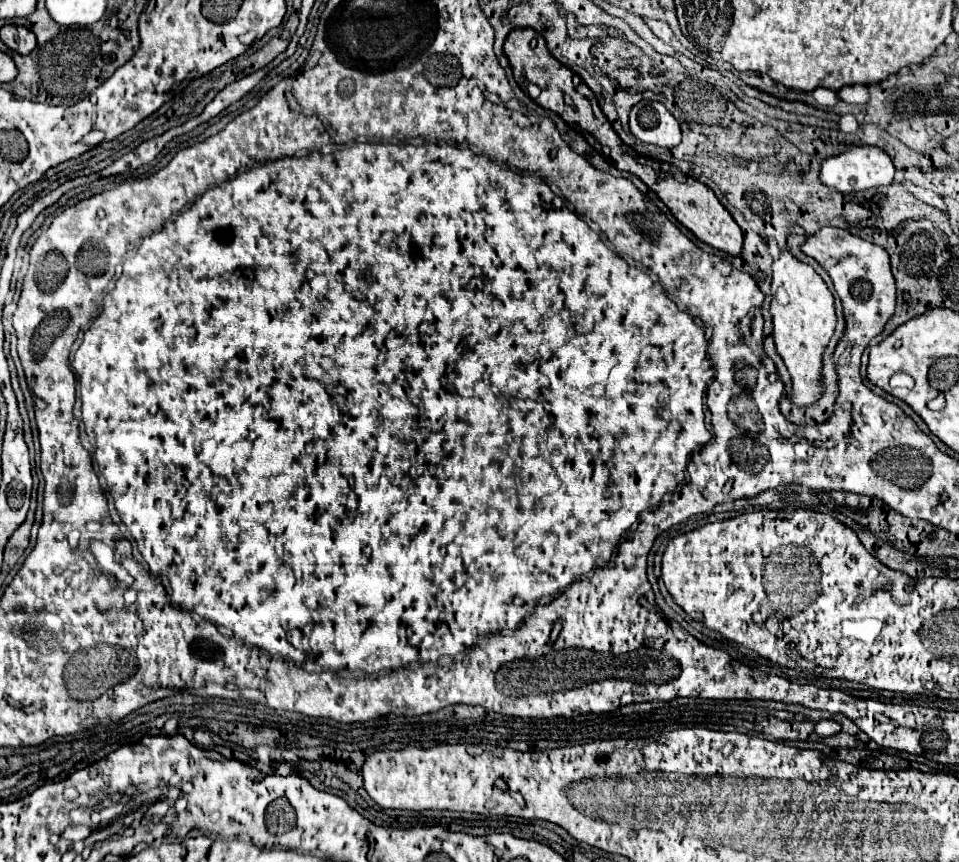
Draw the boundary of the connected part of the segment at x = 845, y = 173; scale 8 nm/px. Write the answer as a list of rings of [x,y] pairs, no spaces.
[[[850,147],[844,153],[830,157],[822,161],[822,183],[840,191],[840,193],[854,193],[854,191],[864,191],[872,187],[882,187],[882,185],[892,185],[894,181],[894,165],[892,159],[878,147]]]

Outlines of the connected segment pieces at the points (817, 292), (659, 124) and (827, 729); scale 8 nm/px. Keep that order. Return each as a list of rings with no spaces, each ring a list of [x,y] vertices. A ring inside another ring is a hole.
[[[788,251],[772,265],[772,323],[774,323],[774,343],[776,351],[782,357],[790,379],[792,391],[790,401],[796,407],[810,407],[814,405],[822,393],[822,353],[830,343],[834,329],[836,329],[836,311],[834,311],[834,297],[828,291],[822,277],[806,263],[792,257]]]
[[[642,99],[630,111],[630,133],[658,147],[676,147],[680,143],[680,123],[658,101]]]
[[[824,719],[824,721],[818,721],[816,725],[814,725],[814,733],[818,735],[818,737],[832,737],[832,735],[838,735],[842,731],[842,725],[840,723],[836,723],[836,721],[832,721],[832,719]]]

